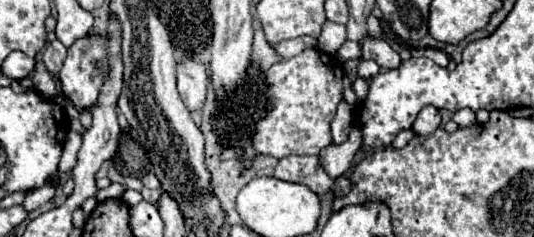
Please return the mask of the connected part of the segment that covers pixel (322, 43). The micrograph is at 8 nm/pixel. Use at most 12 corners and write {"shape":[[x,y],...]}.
{"shape":[[326,22],[318,48],[326,54],[338,52],[346,42],[346,26]]}

